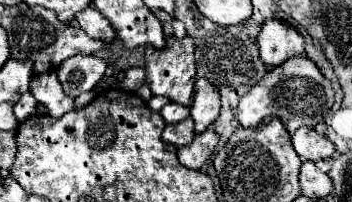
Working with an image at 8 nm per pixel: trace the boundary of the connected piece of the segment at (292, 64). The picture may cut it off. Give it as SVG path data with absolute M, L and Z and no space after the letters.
M293 57L291 61L269 69L265 77L239 101L237 119L245 129L255 129L267 117L277 117L283 121L289 133L299 127L315 127L323 121L333 105L331 83L321 75L317 65L307 57Z

